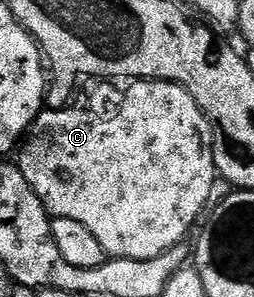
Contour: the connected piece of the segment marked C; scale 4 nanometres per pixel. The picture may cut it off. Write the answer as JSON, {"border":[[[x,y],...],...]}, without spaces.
{"border":[[[132,80],[125,85],[128,86],[125,90],[119,90],[116,87],[119,85],[116,84],[96,84],[93,86],[96,87],[81,102],[73,101],[62,110],[45,108],[40,111],[36,122],[32,125],[31,137],[23,143],[23,146],[25,145],[24,151],[22,151],[23,146],[19,151],[21,154],[18,165],[22,176],[26,176],[26,184],[30,184],[30,188],[34,188],[38,200],[42,200],[42,204],[52,218],[78,220],[78,224],[82,224],[82,228],[86,228],[94,235],[94,240],[98,240],[98,244],[102,244],[105,255],[112,258],[129,258],[130,260],[150,260],[154,256],[162,256],[162,252],[179,246],[185,241],[184,237],[187,236],[188,229],[196,221],[198,221],[197,223],[201,221],[202,215],[209,209],[210,203],[213,201],[212,189],[215,188],[216,182],[218,183],[217,151],[212,150],[214,127],[198,108],[194,96],[190,96],[190,92],[186,92],[181,86],[173,82]]]}

